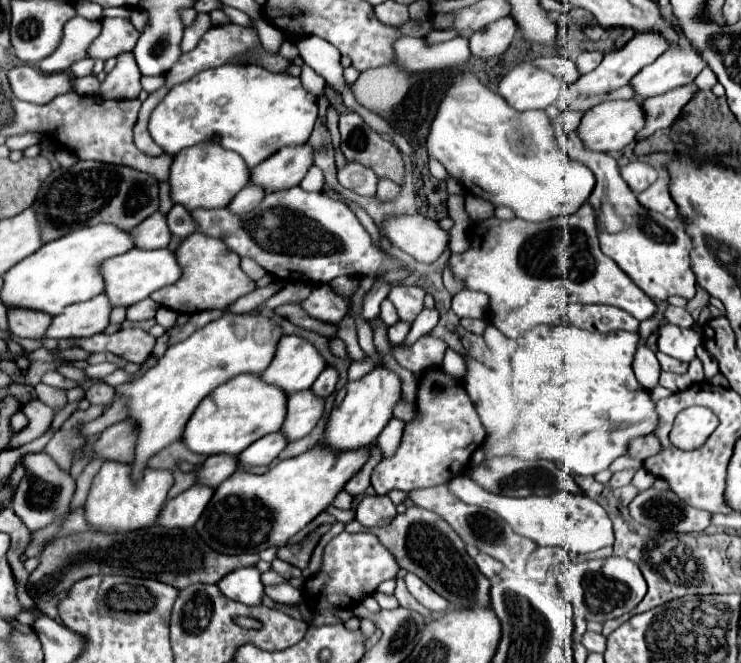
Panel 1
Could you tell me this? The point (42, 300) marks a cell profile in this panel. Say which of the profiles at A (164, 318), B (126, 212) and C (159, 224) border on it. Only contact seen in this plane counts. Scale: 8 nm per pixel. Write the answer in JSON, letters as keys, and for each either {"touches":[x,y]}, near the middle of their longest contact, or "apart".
{"A":"apart","B":{"touches":[87,227]},"C":{"touches":[132,238]}}

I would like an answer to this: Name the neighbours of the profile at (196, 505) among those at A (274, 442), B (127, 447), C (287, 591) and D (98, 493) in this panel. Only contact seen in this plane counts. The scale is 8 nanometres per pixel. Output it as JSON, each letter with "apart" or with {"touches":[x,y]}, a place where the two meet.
{"A":"apart","B":"apart","C":"apart","D":{"touches":[161,511]}}

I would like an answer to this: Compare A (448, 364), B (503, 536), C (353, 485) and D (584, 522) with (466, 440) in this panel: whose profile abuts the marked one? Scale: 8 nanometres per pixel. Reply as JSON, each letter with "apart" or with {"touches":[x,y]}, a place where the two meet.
{"A":{"touches":[450,374]},"B":{"touches":[426,487]},"C":{"touches":[372,471]},"D":{"touches":[454,477]}}

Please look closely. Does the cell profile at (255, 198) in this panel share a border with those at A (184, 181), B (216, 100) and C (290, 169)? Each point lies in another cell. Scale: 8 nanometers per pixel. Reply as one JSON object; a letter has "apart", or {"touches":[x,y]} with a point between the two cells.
{"A":{"touches":[236,194]},"B":"apart","C":{"touches":[259,186]}}

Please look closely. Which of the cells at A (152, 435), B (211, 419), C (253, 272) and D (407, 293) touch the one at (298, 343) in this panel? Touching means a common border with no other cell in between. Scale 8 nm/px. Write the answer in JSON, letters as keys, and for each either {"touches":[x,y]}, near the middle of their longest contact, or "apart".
{"A":{"touches":[274,355]},"B":{"touches":[274,384]},"C":"apart","D":"apart"}

